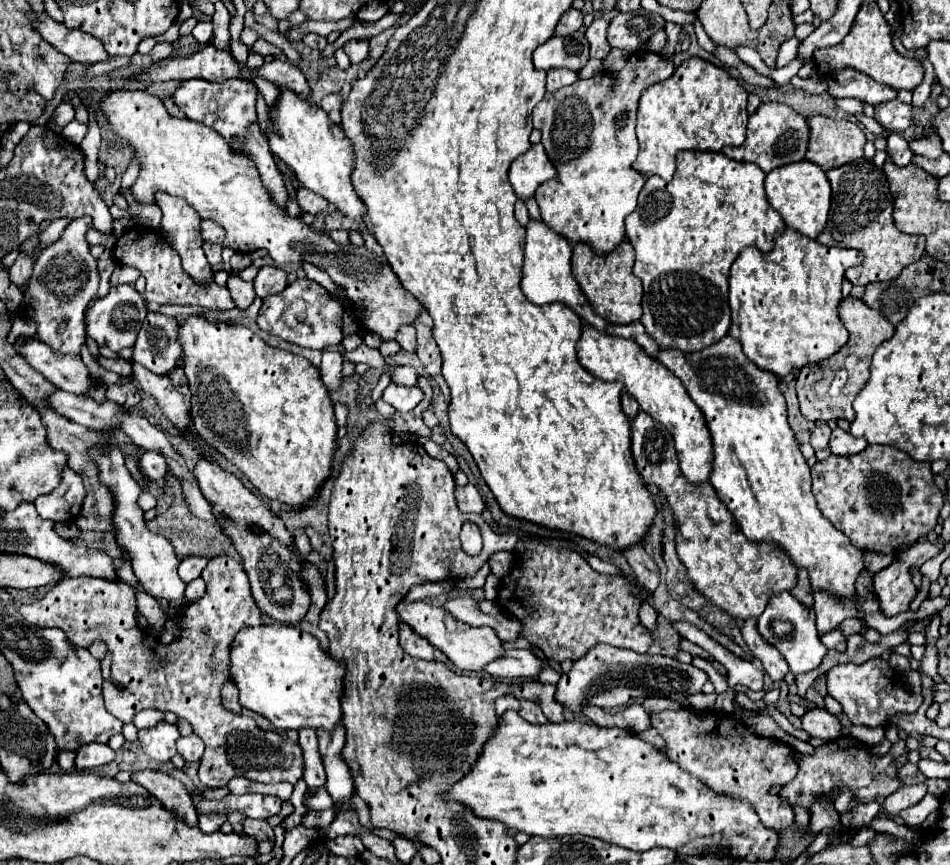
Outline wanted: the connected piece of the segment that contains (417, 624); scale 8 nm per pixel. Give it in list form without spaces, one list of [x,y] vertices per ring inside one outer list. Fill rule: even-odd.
[[[401,601],[397,609],[401,613],[401,619],[405,623],[409,623],[415,633],[419,633],[431,645],[441,649],[457,669],[479,671],[489,661],[495,661],[495,659],[505,655],[503,641],[489,627],[471,627],[467,623],[461,623],[461,621],[453,619],[453,615],[449,611],[445,611],[441,607],[435,607],[435,605],[429,605],[429,603],[423,603],[423,601],[417,601],[417,603],[403,603]]]

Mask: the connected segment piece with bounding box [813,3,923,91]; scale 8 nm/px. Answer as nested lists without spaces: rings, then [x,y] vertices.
[[[863,3],[857,17],[855,17],[855,23],[853,23],[849,35],[841,43],[837,43],[829,49],[817,49],[817,53],[813,53],[813,61],[819,69],[819,73],[821,73],[821,69],[827,75],[827,71],[833,71],[833,69],[853,67],[853,69],[873,77],[877,83],[883,83],[883,85],[893,87],[897,91],[899,89],[913,91],[923,81],[921,63],[915,61],[915,59],[903,57],[893,47],[893,43],[891,43],[891,25],[885,21],[885,17],[879,11],[877,3]]]

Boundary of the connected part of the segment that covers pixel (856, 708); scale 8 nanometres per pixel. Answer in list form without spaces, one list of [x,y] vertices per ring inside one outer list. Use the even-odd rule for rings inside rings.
[[[881,657],[869,659],[861,665],[855,665],[855,663],[835,665],[827,673],[827,689],[829,689],[829,695],[843,705],[843,711],[853,725],[867,725],[867,727],[881,725],[887,729],[889,715],[913,713],[923,703],[923,695],[911,693],[903,683],[901,673],[891,669],[889,663]]]

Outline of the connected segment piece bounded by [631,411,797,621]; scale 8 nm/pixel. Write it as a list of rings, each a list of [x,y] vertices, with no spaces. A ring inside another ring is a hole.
[[[639,411],[631,421],[631,437],[631,451],[641,481],[645,485],[659,487],[665,493],[683,537],[677,557],[685,565],[695,589],[709,603],[717,605],[733,621],[747,621],[751,617],[759,617],[773,595],[791,591],[793,585],[797,585],[797,569],[781,549],[775,545],[755,545],[747,541],[711,485],[691,485],[685,481],[677,465],[673,437],[661,423]]]

